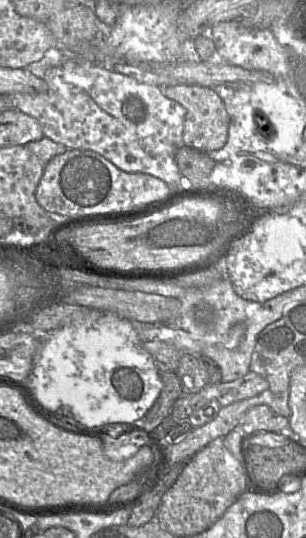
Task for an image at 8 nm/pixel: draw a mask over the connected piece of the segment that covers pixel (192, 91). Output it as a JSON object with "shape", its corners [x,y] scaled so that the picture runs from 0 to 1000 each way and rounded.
{"shape":[[[575,154],[529,165],[542,180],[575,188],[605,201],[601,271],[683,284],[722,277],[739,268],[748,216],[703,164],[618,154]]]}

